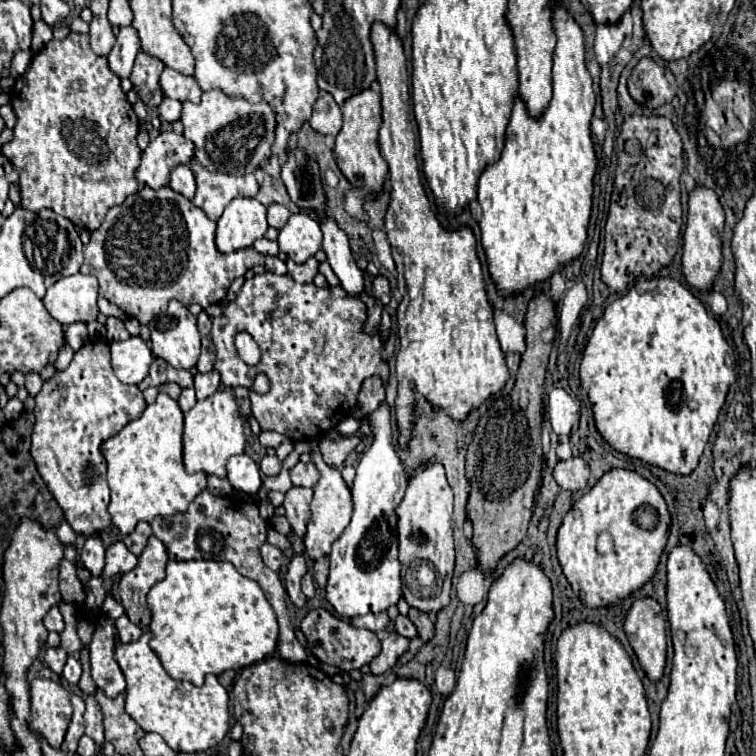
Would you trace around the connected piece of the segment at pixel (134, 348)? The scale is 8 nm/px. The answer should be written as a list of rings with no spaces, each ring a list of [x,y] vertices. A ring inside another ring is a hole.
[[[130,336],[124,342],[112,342],[110,356],[114,374],[124,384],[140,384],[148,376],[148,368],[154,362],[152,350],[140,336]]]

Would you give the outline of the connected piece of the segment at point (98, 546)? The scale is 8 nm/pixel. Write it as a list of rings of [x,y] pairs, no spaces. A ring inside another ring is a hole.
[[[92,534],[86,538],[84,548],[80,552],[80,560],[82,564],[92,572],[92,576],[100,576],[102,568],[104,568],[104,544],[102,538],[98,534]]]

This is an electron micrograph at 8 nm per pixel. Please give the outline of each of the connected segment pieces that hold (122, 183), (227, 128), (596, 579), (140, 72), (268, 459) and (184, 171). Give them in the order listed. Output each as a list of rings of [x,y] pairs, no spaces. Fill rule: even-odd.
[[[70,32],[64,40],[50,40],[30,62],[30,68],[24,72],[24,76],[20,76],[14,84],[14,88],[10,90],[10,104],[14,108],[14,114],[18,118],[16,126],[14,126],[14,138],[12,142],[2,146],[2,154],[16,166],[16,170],[20,170],[20,180],[18,180],[18,188],[20,188],[20,206],[32,212],[38,212],[42,208],[50,208],[60,216],[66,216],[68,220],[72,220],[76,226],[84,226],[88,232],[96,230],[102,222],[104,216],[108,212],[108,208],[122,204],[126,200],[126,196],[134,194],[138,190],[138,180],[134,176],[136,168],[140,166],[140,158],[142,158],[142,150],[138,148],[136,136],[138,136],[138,116],[132,110],[132,104],[126,100],[126,94],[120,88],[120,78],[108,68],[108,60],[104,56],[96,56],[90,48],[90,36],[88,34],[78,34],[78,32]]]
[[[208,90],[202,94],[200,104],[184,102],[180,120],[184,124],[184,136],[196,146],[196,160],[210,172],[244,176],[254,172],[270,156],[276,118],[266,102],[250,104],[244,98],[230,98],[220,90]]]
[[[614,468],[606,472],[596,486],[584,494],[564,516],[556,540],[558,560],[564,576],[582,604],[588,608],[604,608],[622,602],[650,582],[668,542],[668,530],[670,512],[658,488],[632,470]],[[642,504],[654,506],[660,514],[660,522],[654,530],[642,530],[632,522],[632,512]],[[602,532],[610,532],[614,538],[614,550],[610,554],[596,552],[596,538]]]
[[[140,52],[136,56],[136,62],[134,62],[134,68],[132,68],[132,74],[130,74],[130,82],[140,90],[144,104],[150,106],[150,108],[158,106],[164,98],[160,84],[158,84],[162,70],[164,70],[162,60],[152,58],[144,52]]]
[[[264,456],[260,462],[260,470],[266,476],[276,476],[280,472],[280,466],[282,466],[282,462],[278,460],[278,456]]]
[[[180,164],[172,170],[170,174],[170,184],[168,184],[172,190],[180,192],[182,196],[186,198],[192,198],[194,192],[196,192],[196,178],[194,178],[194,172],[186,166],[186,164]]]

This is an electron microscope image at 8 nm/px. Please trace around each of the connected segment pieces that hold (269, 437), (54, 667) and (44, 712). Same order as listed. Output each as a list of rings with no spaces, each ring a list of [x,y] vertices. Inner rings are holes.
[[[262,430],[260,436],[258,436],[260,444],[264,448],[278,448],[284,441],[284,436],[280,436],[278,432],[268,432],[268,430]]]
[[[46,648],[44,662],[50,666],[50,670],[52,670],[52,672],[62,674],[62,668],[64,668],[66,658],[68,658],[68,654],[66,654],[62,648]]]
[[[32,680],[32,726],[46,738],[52,748],[60,748],[72,718],[68,690],[52,680]]]

